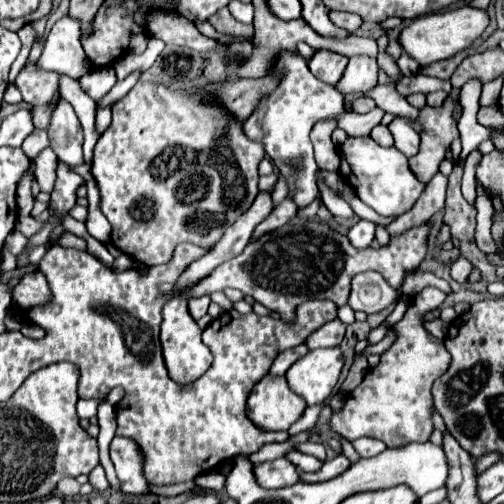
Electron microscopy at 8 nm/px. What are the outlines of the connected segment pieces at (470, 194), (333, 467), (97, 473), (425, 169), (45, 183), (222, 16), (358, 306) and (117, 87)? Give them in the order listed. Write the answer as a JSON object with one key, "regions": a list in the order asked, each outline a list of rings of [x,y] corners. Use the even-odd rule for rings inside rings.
{"regions":[[[[470,152],[468,158],[466,158],[466,166],[464,166],[464,178],[462,178],[462,196],[466,200],[472,200],[476,198],[476,178],[474,178],[474,168],[476,168],[476,162],[480,160],[480,152]]],[[[338,454],[332,460],[326,460],[324,466],[318,472],[302,472],[300,482],[326,482],[326,480],[332,480],[332,478],[340,476],[350,465],[351,462],[346,456]]],[[[100,464],[90,472],[90,484],[92,484],[96,490],[100,490],[100,492],[104,492],[104,490],[110,488],[110,484],[108,484],[108,480],[106,480],[106,474],[104,474],[104,468],[102,468]]],[[[452,90],[452,94],[440,108],[426,106],[424,110],[420,110],[420,124],[426,132],[420,134],[420,152],[408,162],[414,176],[424,184],[438,172],[438,166],[446,158],[450,142],[458,136],[456,120],[452,118],[452,110],[458,102],[458,92],[460,90]]],[[[46,148],[38,154],[34,164],[36,164],[34,176],[36,176],[40,190],[50,192],[54,186],[54,180],[56,180],[56,154],[50,148]]],[[[228,8],[218,10],[210,20],[208,20],[218,32],[232,34],[232,36],[252,36],[252,26],[250,24],[240,24],[238,20],[232,20],[232,14]]],[[[362,272],[352,278],[352,292],[348,306],[366,314],[376,314],[394,304],[398,292],[386,284],[378,272]]],[[[132,72],[132,74],[128,74],[124,80],[118,80],[118,82],[112,86],[112,90],[96,102],[96,108],[100,110],[100,108],[106,108],[106,106],[114,104],[118,98],[122,98],[122,96],[138,82],[138,78],[140,78],[140,72]]]]}

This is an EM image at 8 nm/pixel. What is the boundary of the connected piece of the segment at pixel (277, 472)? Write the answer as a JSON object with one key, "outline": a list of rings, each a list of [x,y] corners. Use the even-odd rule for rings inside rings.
{"outline":[[[276,458],[272,462],[256,464],[254,478],[262,488],[282,488],[298,482],[298,470],[286,458]]]}

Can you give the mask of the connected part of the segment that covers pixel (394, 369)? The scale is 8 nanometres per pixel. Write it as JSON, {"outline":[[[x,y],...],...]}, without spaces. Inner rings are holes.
{"outline":[[[424,288],[416,294],[404,314],[394,326],[398,332],[396,342],[388,352],[380,356],[380,364],[368,370],[362,384],[354,388],[344,402],[342,410],[332,412],[328,428],[346,440],[358,440],[362,436],[378,438],[386,448],[402,448],[412,442],[428,442],[434,430],[432,424],[432,384],[450,366],[450,354],[444,342],[428,334],[422,326],[422,314],[438,308],[446,300],[446,294],[438,288]]]}

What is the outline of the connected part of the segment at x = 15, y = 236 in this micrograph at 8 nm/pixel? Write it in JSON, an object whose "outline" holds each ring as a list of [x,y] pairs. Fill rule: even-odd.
{"outline":[[[14,230],[10,236],[8,236],[8,240],[6,240],[6,248],[12,252],[12,254],[20,254],[22,250],[24,250],[24,244],[28,242],[28,238],[22,234],[22,232],[18,232],[18,230]]]}

